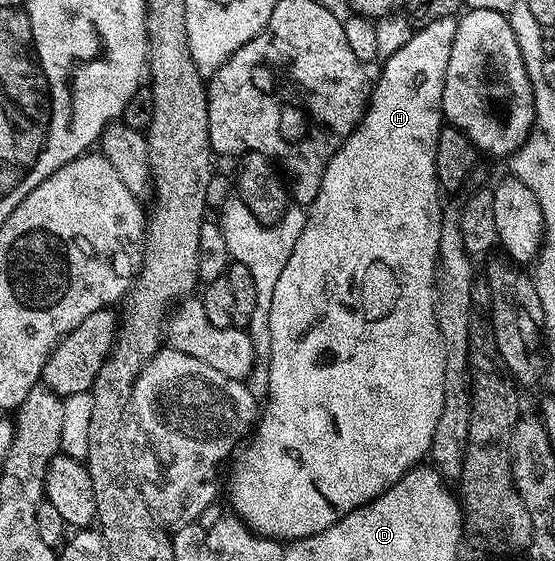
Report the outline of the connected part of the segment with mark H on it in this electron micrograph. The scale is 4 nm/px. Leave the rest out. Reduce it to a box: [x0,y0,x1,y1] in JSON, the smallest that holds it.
[230,16,458,542]

